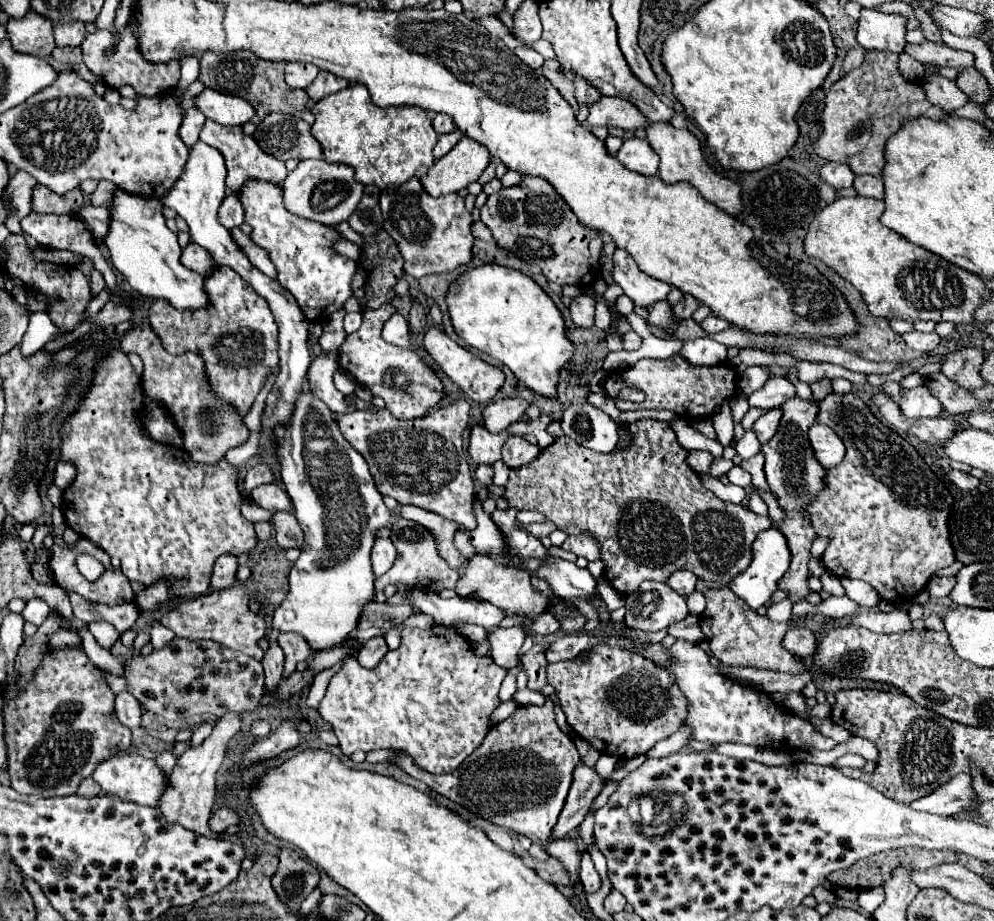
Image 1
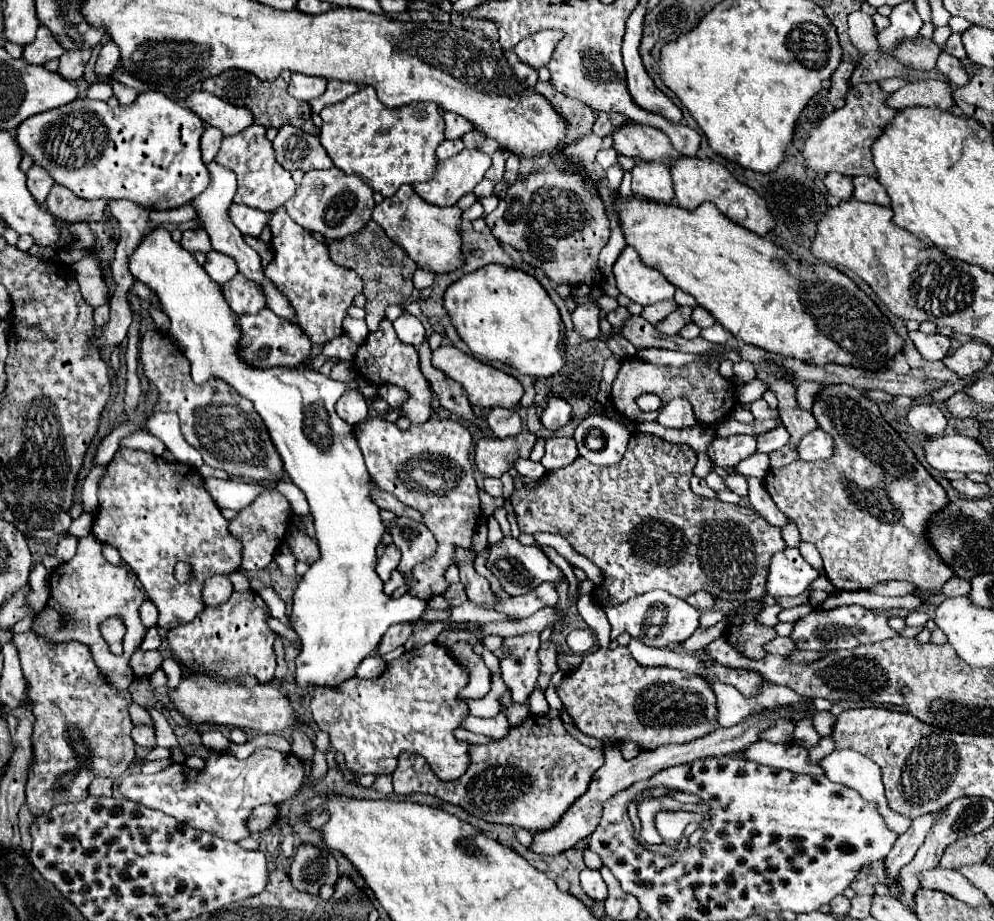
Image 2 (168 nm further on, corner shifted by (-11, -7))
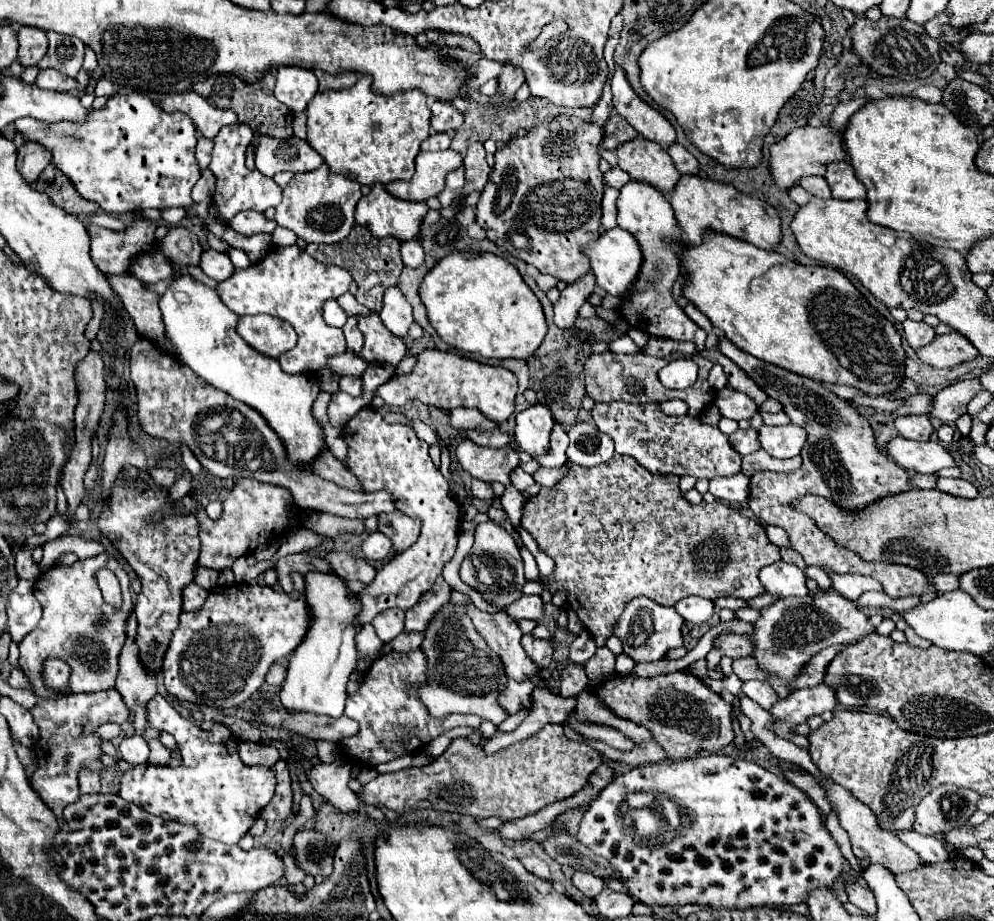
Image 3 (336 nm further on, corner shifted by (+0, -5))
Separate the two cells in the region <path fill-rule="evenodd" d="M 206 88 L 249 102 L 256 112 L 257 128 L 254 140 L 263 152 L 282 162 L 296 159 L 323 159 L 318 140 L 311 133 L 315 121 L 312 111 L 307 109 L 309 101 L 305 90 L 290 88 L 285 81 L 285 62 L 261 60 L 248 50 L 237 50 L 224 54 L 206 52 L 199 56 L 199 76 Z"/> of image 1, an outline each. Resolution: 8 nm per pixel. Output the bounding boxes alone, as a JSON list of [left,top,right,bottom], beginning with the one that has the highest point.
[[197,50,313,125],[254,112,323,162]]

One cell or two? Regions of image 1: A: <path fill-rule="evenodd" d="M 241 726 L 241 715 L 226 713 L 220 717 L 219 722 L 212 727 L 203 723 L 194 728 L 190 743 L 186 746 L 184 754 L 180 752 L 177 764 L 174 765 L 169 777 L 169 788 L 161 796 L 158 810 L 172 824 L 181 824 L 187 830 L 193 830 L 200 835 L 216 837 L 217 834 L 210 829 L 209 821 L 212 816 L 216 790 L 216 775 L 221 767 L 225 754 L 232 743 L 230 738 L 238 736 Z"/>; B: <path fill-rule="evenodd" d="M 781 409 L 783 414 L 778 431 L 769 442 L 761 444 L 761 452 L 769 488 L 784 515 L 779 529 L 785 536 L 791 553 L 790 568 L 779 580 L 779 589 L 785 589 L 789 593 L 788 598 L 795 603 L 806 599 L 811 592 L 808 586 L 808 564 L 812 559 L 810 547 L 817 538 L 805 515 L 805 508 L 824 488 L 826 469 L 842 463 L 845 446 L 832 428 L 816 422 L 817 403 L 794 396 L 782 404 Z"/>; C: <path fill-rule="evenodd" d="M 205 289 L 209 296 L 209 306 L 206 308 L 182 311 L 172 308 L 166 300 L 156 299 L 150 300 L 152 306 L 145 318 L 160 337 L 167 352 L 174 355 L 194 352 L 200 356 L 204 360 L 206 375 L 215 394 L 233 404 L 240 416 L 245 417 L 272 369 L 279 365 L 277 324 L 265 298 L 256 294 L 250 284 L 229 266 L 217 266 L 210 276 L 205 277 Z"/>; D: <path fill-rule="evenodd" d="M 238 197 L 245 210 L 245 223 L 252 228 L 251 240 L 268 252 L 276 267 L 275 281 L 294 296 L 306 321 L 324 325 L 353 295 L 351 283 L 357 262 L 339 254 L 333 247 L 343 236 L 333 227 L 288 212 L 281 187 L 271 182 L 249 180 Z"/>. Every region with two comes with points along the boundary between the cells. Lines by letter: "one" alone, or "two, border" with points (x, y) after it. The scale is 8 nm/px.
A: two, border (214, 727), (195, 747), (188, 746)
B: two, border (815, 421), (808, 428), (807, 440), (815, 459), (825, 469)
C: one
D: one

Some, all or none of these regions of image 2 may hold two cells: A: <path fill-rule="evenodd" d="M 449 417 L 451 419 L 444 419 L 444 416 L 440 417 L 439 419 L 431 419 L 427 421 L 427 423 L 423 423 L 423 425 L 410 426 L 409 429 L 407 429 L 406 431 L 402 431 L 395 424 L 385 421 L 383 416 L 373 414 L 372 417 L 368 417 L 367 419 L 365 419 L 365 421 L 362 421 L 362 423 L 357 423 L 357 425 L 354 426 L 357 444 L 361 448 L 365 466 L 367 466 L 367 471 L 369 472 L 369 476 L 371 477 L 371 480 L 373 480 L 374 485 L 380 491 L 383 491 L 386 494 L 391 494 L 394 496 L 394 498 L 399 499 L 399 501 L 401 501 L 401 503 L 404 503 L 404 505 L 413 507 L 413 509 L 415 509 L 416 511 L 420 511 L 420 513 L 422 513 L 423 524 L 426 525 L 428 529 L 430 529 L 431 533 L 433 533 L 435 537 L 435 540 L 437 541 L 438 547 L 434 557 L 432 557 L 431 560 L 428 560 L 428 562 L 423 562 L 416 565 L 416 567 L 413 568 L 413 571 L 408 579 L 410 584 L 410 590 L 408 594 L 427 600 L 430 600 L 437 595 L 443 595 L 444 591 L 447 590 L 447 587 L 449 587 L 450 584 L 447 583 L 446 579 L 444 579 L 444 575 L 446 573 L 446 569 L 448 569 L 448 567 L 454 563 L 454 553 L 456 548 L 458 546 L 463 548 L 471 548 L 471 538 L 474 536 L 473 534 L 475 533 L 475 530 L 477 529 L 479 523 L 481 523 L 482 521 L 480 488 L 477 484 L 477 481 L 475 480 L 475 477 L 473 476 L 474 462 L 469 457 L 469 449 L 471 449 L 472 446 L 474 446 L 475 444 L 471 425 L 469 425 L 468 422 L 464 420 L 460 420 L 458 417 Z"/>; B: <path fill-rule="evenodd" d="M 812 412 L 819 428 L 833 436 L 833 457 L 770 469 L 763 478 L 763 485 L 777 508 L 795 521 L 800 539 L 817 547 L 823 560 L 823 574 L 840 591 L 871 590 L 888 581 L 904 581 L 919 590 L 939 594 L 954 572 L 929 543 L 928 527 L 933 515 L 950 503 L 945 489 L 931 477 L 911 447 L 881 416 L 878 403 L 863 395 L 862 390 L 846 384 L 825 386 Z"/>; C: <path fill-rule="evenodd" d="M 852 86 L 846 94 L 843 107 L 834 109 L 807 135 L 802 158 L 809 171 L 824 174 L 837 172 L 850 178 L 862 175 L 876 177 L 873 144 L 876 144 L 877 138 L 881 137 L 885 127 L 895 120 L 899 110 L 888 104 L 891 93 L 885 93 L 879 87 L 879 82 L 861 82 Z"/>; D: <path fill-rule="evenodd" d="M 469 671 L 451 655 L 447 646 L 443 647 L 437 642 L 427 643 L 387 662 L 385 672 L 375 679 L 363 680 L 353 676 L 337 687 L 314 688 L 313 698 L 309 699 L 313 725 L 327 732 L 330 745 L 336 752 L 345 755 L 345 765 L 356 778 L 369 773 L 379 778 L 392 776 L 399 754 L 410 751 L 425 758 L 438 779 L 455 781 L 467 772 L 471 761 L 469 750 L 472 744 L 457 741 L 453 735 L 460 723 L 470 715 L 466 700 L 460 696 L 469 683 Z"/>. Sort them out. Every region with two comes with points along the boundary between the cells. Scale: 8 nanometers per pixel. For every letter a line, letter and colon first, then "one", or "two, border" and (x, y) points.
A: one
B: one
C: one
D: one

